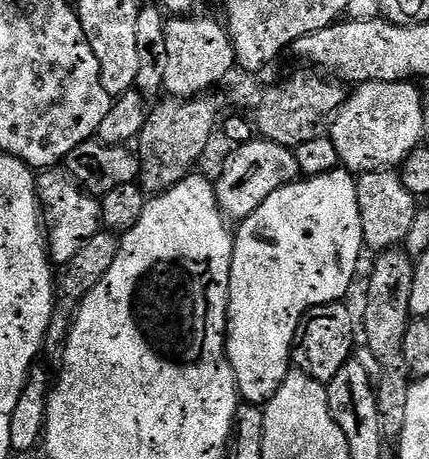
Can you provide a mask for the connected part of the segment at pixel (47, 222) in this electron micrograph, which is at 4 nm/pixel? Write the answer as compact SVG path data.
M65 167L43 169L36 180L48 252L51 262L59 267L75 258L103 228L102 207L99 198L90 196Z

